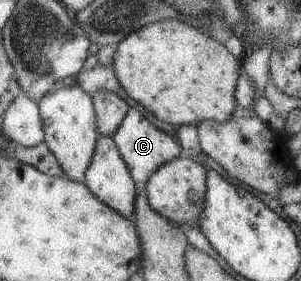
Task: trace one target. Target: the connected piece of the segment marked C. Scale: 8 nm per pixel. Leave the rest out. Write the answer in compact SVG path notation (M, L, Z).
M132 107L128 108L120 127L111 137L114 140L114 145L118 149L118 153L128 169L128 173L132 181L137 186L144 187L148 183L148 177L162 165L170 163L176 157L182 157L184 150L178 145L178 142L163 131L156 129L150 125L138 111L134 111Z

